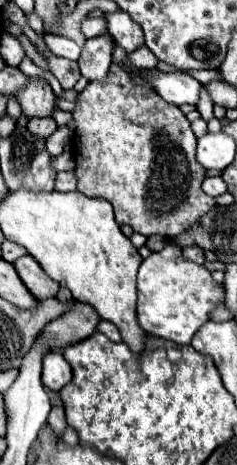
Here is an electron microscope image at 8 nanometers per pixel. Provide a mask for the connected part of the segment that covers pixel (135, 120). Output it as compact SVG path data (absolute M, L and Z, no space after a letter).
M115 46L113 64L107 72L107 78L97 80L95 84L87 84L87 88L79 94L79 106L73 112L77 124L73 146L73 174L77 178L77 190L93 198L99 196L109 200L115 212L115 222L119 226L129 224L143 236L161 234L175 238L189 230L193 222L201 218L201 214L207 214L217 204L215 198L201 190L205 168L195 160L195 136L191 132L189 120L177 106L157 98L149 86L133 82L133 74L137 74L137 70L121 68L123 62L127 62L127 52L121 50L121 46Z

